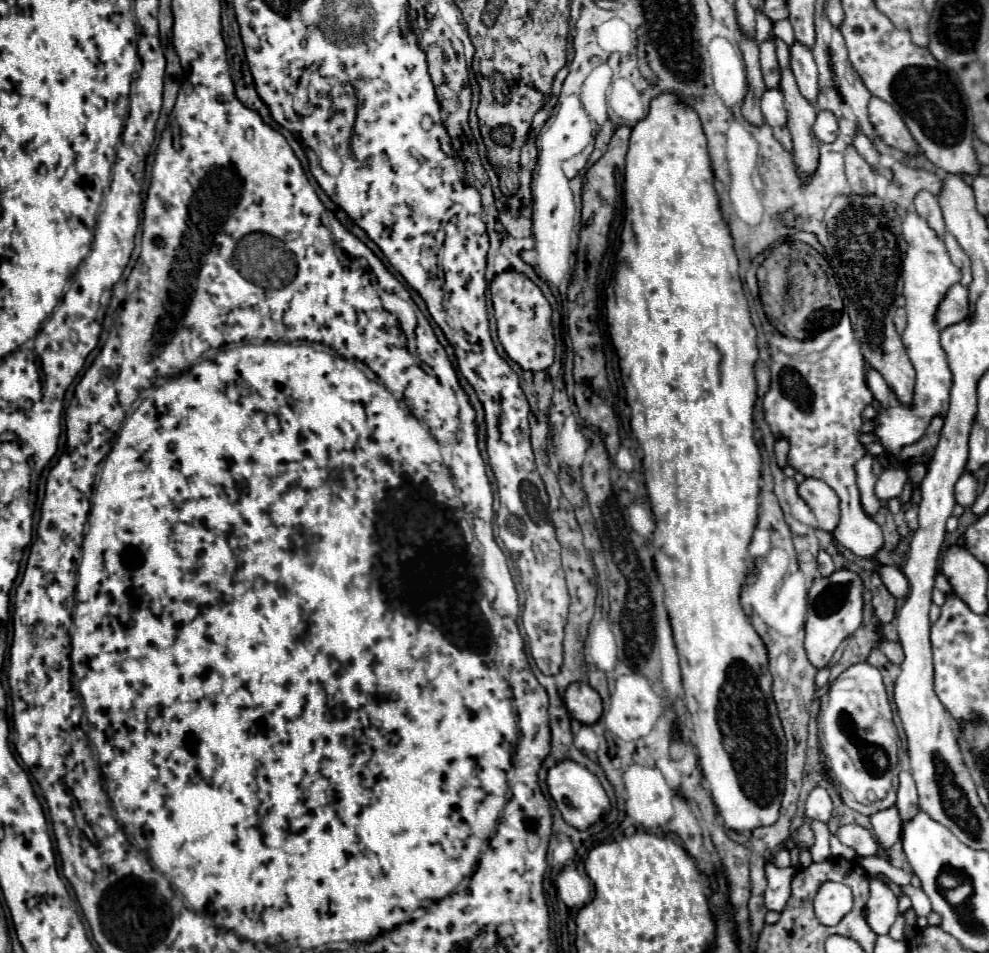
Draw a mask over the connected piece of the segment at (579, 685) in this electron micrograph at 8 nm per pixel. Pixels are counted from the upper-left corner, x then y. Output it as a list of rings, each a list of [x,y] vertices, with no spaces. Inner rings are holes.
[[[575,682],[567,688],[565,706],[569,708],[569,714],[575,720],[579,720],[581,724],[587,724],[587,726],[595,724],[603,712],[601,696],[587,682]]]

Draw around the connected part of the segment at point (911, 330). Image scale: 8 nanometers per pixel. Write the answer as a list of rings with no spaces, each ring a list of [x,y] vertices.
[[[909,212],[903,222],[903,236],[907,240],[907,252],[903,260],[903,296],[907,300],[905,312],[907,312],[907,328],[901,334],[903,346],[909,354],[909,360],[917,372],[915,380],[915,392],[911,406],[893,404],[889,408],[879,408],[875,420],[877,426],[873,428],[873,434],[877,436],[877,442],[885,448],[887,454],[899,456],[901,448],[917,442],[931,418],[945,416],[945,410],[949,408],[949,390],[951,390],[951,370],[947,366],[947,356],[939,344],[939,330],[935,324],[935,314],[945,298],[947,290],[959,282],[959,270],[953,266],[943,240],[929,230],[927,222],[917,214]]]

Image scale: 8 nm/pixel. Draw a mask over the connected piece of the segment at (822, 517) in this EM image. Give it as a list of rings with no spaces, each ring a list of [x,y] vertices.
[[[805,478],[799,484],[799,496],[809,504],[817,518],[817,528],[833,532],[839,522],[839,498],[837,494],[817,478]]]

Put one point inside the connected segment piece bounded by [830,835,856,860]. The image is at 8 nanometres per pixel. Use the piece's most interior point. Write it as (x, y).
(838, 850)

